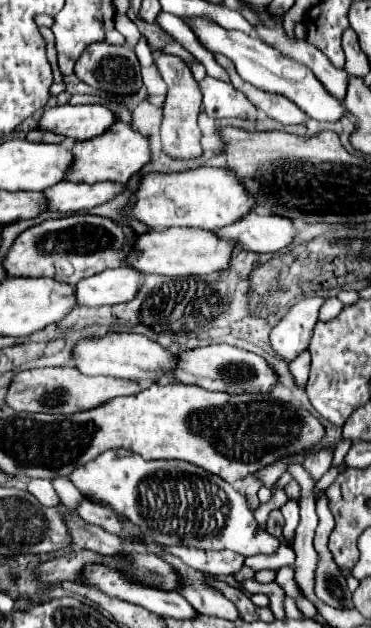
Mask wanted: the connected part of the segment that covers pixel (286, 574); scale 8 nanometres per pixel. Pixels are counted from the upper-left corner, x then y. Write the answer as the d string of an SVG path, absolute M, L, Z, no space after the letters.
M287 566L287 568L279 568L279 570L277 570L277 578L275 578L275 582L277 582L277 584L285 590L285 594L291 596L293 600L301 598L301 590L299 590L295 578L293 578L293 568L291 568L291 566Z

